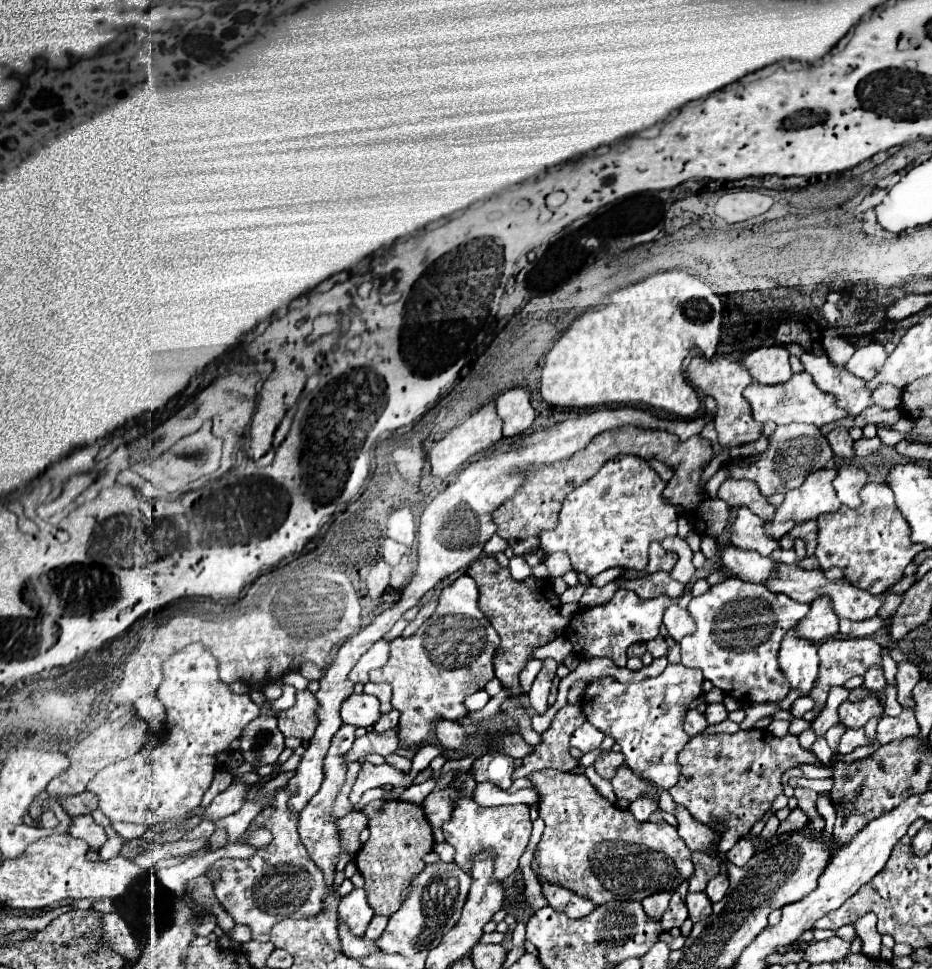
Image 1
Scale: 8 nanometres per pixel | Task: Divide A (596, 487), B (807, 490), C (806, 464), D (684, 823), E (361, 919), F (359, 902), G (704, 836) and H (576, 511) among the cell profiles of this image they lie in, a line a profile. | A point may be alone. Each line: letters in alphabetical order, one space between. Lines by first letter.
A H
B
C
D G
E F

